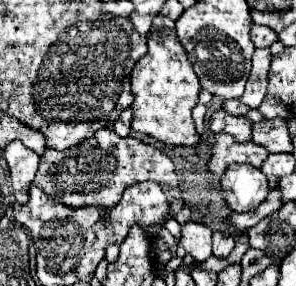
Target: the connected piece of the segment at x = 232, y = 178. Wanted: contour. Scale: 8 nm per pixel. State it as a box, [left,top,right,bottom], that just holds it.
[222,164,270,212]

